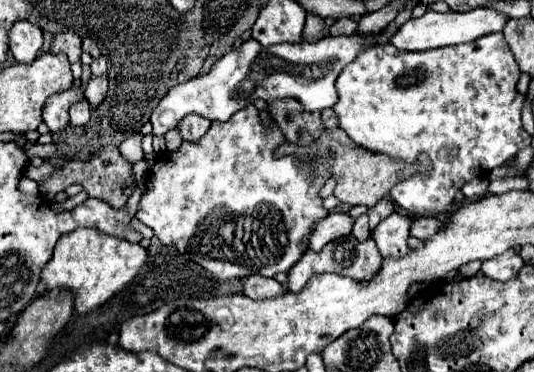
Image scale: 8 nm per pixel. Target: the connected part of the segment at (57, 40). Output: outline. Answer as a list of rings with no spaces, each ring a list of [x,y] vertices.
[[[66,31],[66,33],[56,33],[52,37],[52,45],[50,45],[50,53],[64,53],[70,63],[78,61],[80,59],[80,37],[72,31]]]

